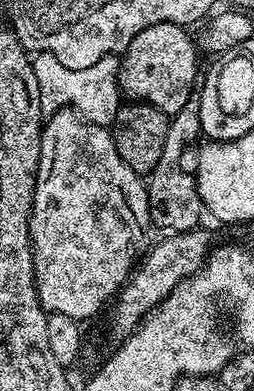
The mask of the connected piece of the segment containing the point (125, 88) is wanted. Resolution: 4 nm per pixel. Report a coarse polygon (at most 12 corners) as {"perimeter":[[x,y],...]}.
{"perimeter":[[153,23],[119,63],[119,91],[168,115],[197,89],[200,50]]}

